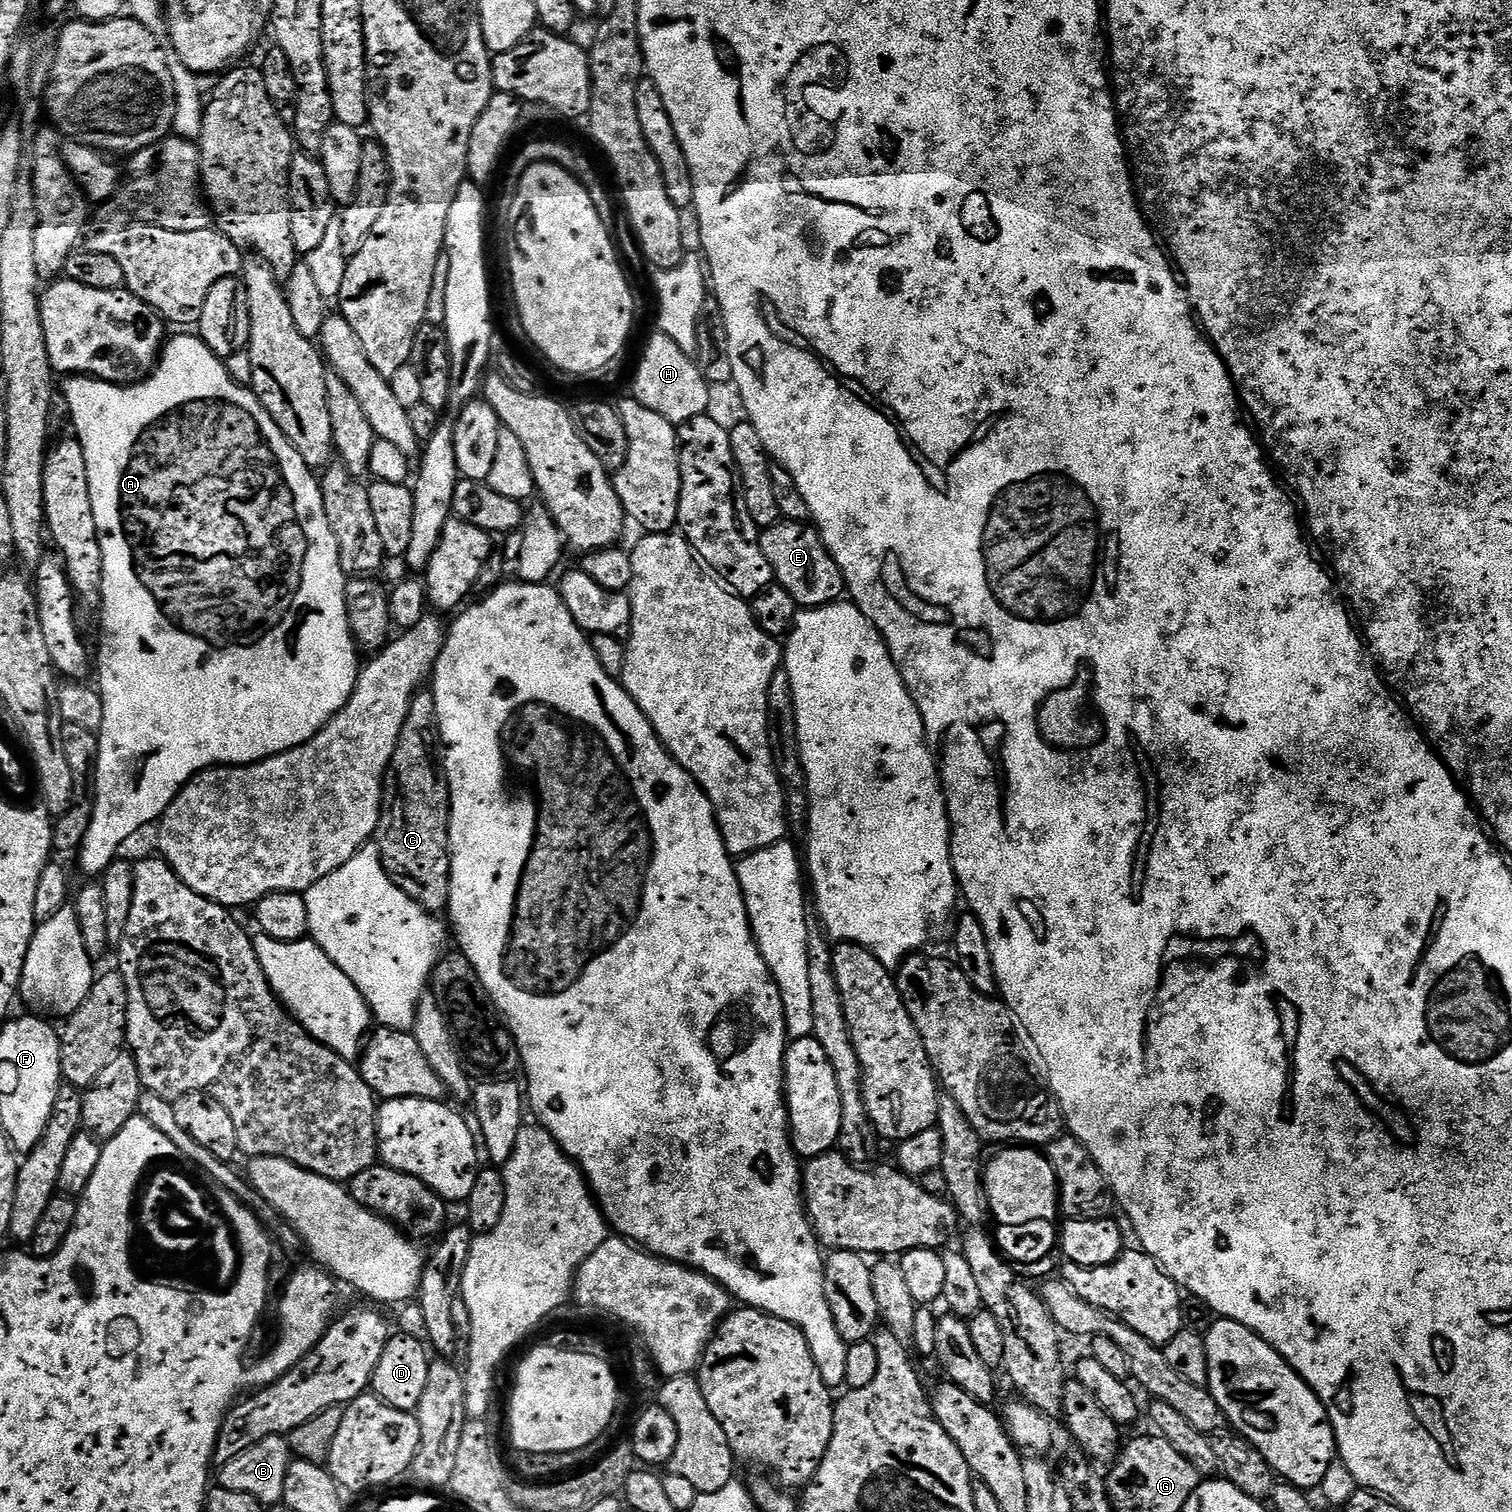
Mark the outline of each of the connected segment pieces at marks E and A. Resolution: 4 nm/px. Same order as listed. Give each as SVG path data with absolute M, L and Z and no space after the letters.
M781 522L765 528L760 533L760 545L772 567L775 583L787 590L801 609L835 604L845 595L842 570L811 523Z
M192 334L192 336L176 336L176 337L174 337L174 338L173 338L173 340L172 340L172 337L171 337L171 339L169 339L169 340L168 340L168 341L167 341L167 343L165 343L165 345L164 345L164 347L163 347L163 349L162 349L162 355L161 355L161 357L160 357L160 359L159 359L159 361L158 361L158 363L157 363L157 365L156 365L156 367L155 367L155 369L154 369L154 371L153 371L153 373L152 373L152 375L151 375L151 376L149 376L149 377L148 377L148 379L146 379L146 380L142 380L142 381L140 381L140 383L138 383L138 384L129 384L129 385L127 385L127 386L125 386L125 385L123 385L123 384L111 384L111 383L110 383L110 382L106 382L106 381L105 381L105 380L93 380L93 379L92 379L92 377L91 377L91 376L78 376L78 375L73 375L73 376L72 376L72 377L71 377L71 379L69 379L69 380L72 380L72 381L70 381L70 382L69 382L69 384L68 384L68 389L66 389L66 390L65 390L65 392L64 392L64 400L65 400L65 402L66 402L66 403L68 403L68 412L69 412L69 414L70 414L70 415L72 415L72 424L73 424L73 426L74 426L74 427L76 427L76 436L77 436L77 438L78 438L78 439L80 439L80 440L77 440L77 441L78 441L78 447L80 447L80 449L82 449L82 451L84 451L84 453L85 453L85 454L86 454L86 474L87 474L87 475L88 475L88 481L89 481L89 482L91 482L91 484L92 484L92 509L93 509L93 510L94 510L94 522L95 522L95 523L96 523L96 525L97 525L97 526L98 526L98 531L99 531L99 534L100 534L100 549L101 549L101 550L102 550L102 566L103 566L103 567L104 567L104 577L103 577L103 578L102 578L102 594L101 594L101 595L100 595L100 604L101 604L101 605L102 605L102 609L103 609L103 608L104 608L104 621L102 621L102 622L101 622L101 624L100 624L100 653L98 653L98 654L97 654L97 653L95 653L95 656L94 656L94 664L95 664L95 667L96 667L96 668L97 668L97 669L98 669L98 672L99 672L99 668L100 668L100 684L98 684L98 691L99 691L99 694L100 694L100 696L101 696L101 700L102 700L102 706L103 706L103 707L104 707L104 708L105 708L105 709L104 709L104 711L103 711L103 712L102 712L102 724L101 724L101 726L100 726L100 728L99 728L99 731L98 731L98 735L99 735L99 737L100 737L100 753L99 753L99 754L98 754L98 758L97 758L97 759L96 759L96 779L95 779L95 781L94 781L94 799L93 799L93 802L92 802L92 828L91 828L91 829L90 829L90 830L86 830L86 838L85 838L85 839L84 839L84 841L82 841L82 842L81 842L81 844L80 844L80 847L79 847L79 849L78 849L78 857L79 857L79 856L80 856L80 868L81 868L81 870L82 870L82 871L84 871L84 872L85 872L85 874L86 874L86 875L88 875L88 876L90 876L90 877L88 877L88 878L96 878L96 877L99 877L99 876L100 876L100 875L101 875L101 874L103 874L103 872L104 872L104 871L105 871L105 870L106 870L106 869L108 869L108 868L109 868L109 866L111 866L111 865L112 865L112 861L113 861L113 860L115 860L115 859L117 859L117 856L118 856L118 853L119 853L119 852L116 852L116 851L118 851L118 850L119 850L119 848L120 848L120 847L122 847L122 846L123 846L123 844L124 844L124 843L126 843L126 842L127 842L127 840L128 840L128 839L130 839L130 838L131 838L131 836L132 836L132 835L134 835L134 834L135 834L135 832L140 832L140 831L142 831L142 830L143 830L143 828L144 828L144 827L146 827L146 826L147 826L147 824L152 824L152 823L153 823L153 824L152 824L152 825L155 825L155 824L156 824L156 823L157 823L157 821L159 821L159 820L160 820L160 819L161 819L161 817L163 817L163 814L164 814L164 811L166 811L166 810L167 810L167 808L169 808L169 807L170 807L170 805L172 805L172 799L174 799L174 798L175 798L175 797L176 797L176 796L177 796L177 795L178 795L178 794L179 794L179 792L180 792L180 789L181 789L181 788L183 788L183 787L184 787L184 785L185 785L185 784L187 784L187 783L188 783L188 781L189 781L189 780L191 780L191 779L192 779L192 777L194 777L194 776L196 776L196 775L198 775L198 774L199 774L199 772L203 772L203 771L204 771L204 769L206 769L206 768L211 768L211 767L213 767L213 766L239 766L239 765L242 765L242 764L255 764L255 763L256 763L256 761L258 761L258 760L265 760L265 759L266 759L266 758L267 758L267 757L268 757L268 756L277 756L277 754L279 754L279 752L288 752L288 751L290 751L290 749L291 749L291 748L297 748L297 747L298 747L298 746L302 746L302 745L303 745L303 744L305 744L305 743L306 743L306 741L307 741L307 740L309 740L309 739L310 739L310 738L314 738L314 737L315 737L315 736L316 736L316 735L318 735L318 733L320 733L320 732L321 732L321 731L322 731L322 730L323 730L323 729L324 729L324 727L326 727L326 726L327 726L327 724L329 724L329 723L330 723L330 722L331 722L331 721L332 721L332 717L334 717L334 716L336 716L336 715L338 715L338 713L340 713L340 711L341 711L341 710L342 710L342 709L343 709L343 708L344 708L344 707L346 707L346 706L347 706L347 705L348 705L348 700L349 700L349 699L350 699L350 697L351 697L351 696L352 696L352 691L353 691L353 690L354 690L354 689L356 689L356 679L357 679L357 678L359 678L359 676L360 676L360 670L361 670L361 667L362 667L362 659L361 659L361 660L360 660L360 656L361 656L361 653L360 653L360 652L359 652L359 651L358 651L358 645L357 645L357 643L356 643L356 639L354 639L354 637L353 637L353 636L352 636L352 631L351 631L351 630L350 630L350 622L349 622L349 621L348 621L348 607L347 607L347 606L346 606L346 586L347 586L347 585L348 585L348 580L347 580L347 579L346 579L346 573L345 573L345 570L344 570L344 568L343 568L343 567L342 567L342 565L340 565L340 551L339 551L339 550L338 550L338 538L334 538L334 530L330 530L330 522L329 522L329 521L328 521L328 519L327 519L327 518L326 518L326 510L325 510L325 509L324 509L324 499L323 499L323 498L322 498L322 490L321 490L321 489L320 489L320 480L319 480L319 479L317 479L317 477L315 477L315 478L314 478L314 477L312 477L312 476L315 476L315 475L314 475L314 472L313 472L313 469L311 469L311 468L309 468L309 466L308 466L308 463L306 463L306 462L305 462L305 460L304 460L304 459L303 459L303 458L302 458L302 454L298 454L298 450L297 450L297 449L296 449L296 448L295 448L295 446L293 446L293 445L292 445L292 444L291 444L291 442L289 442L289 441L288 441L288 439L287 439L287 438L286 438L286 434L282 434L282 430L281 430L281 429L280 429L280 427L279 427L279 426L277 426L277 425L276 425L276 423L275 423L275 422L274 422L274 418L270 418L270 414L269 414L269 413L268 413L268 412L267 412L267 411L266 411L266 410L265 410L265 409L264 409L264 407L263 407L263 406L262 406L262 402L261 402L261 401L260 401L260 399L259 399L259 398L258 398L258 397L257 397L257 396L256 396L256 393L255 393L255 392L253 392L253 391L252 391L252 389L251 389L251 387L248 387L248 386L245 386L245 385L243 385L243 384L236 384L236 383L235 383L235 382L234 382L234 378L230 378L230 374L229 374L229 373L228 373L228 365L227 365L227 363L225 363L225 361L224 361L224 360L223 360L223 359L221 359L221 357L218 357L218 356L215 356L215 354L214 354L214 353L213 353L213 352L212 352L212 351L211 351L211 350L209 350L209 349L208 349L208 348L207 348L207 347L206 347L206 345L204 345L204 341L203 341L203 340L201 340L201 339L200 339L200 337L199 337L199 335L196 335L196 334Z

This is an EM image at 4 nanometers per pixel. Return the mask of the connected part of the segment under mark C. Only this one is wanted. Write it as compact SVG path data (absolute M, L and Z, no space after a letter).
M421 690L410 702L402 734L398 734L398 746L394 758L384 776L384 806L380 810L378 843L384 857L384 869L403 892L422 905L428 912L440 914L448 907L450 878L452 877L452 854L450 826L452 825L452 800L448 796L448 777L444 774L442 741L438 727L436 699L431 691Z

